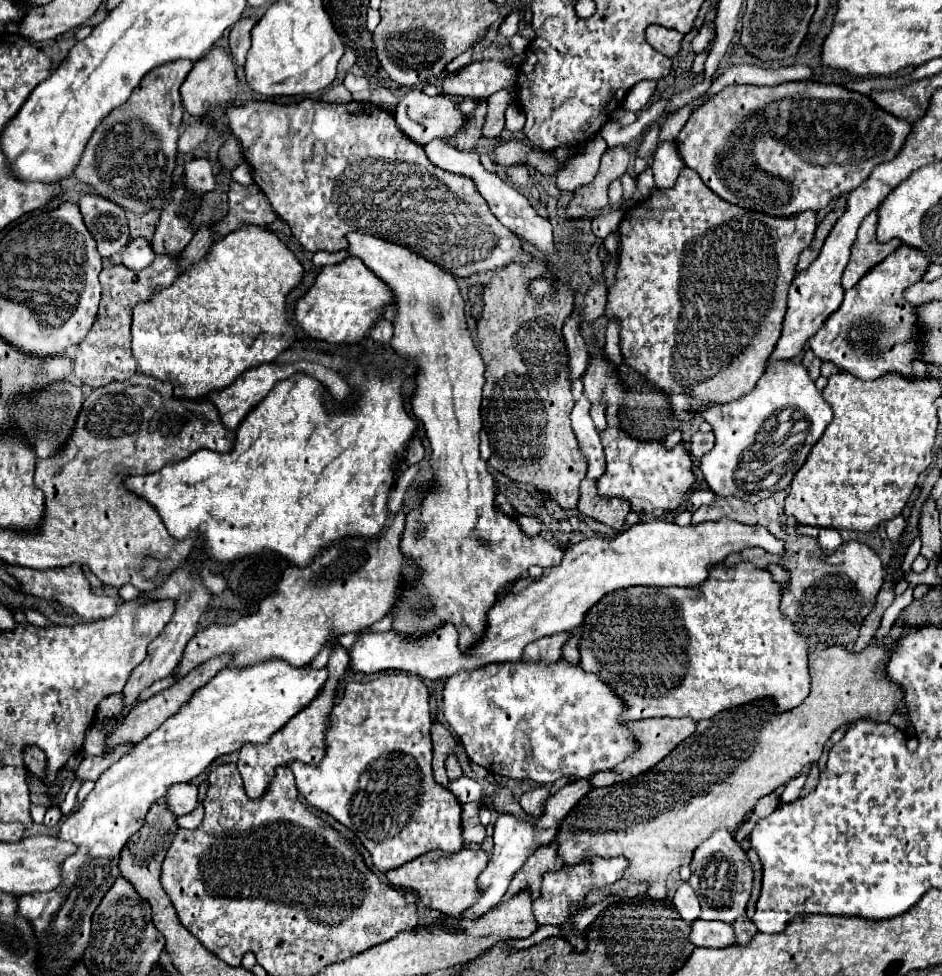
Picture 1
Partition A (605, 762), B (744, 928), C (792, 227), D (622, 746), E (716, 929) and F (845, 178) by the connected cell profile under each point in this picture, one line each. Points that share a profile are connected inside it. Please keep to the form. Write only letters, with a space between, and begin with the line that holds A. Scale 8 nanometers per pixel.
A D
B
C
E
F

